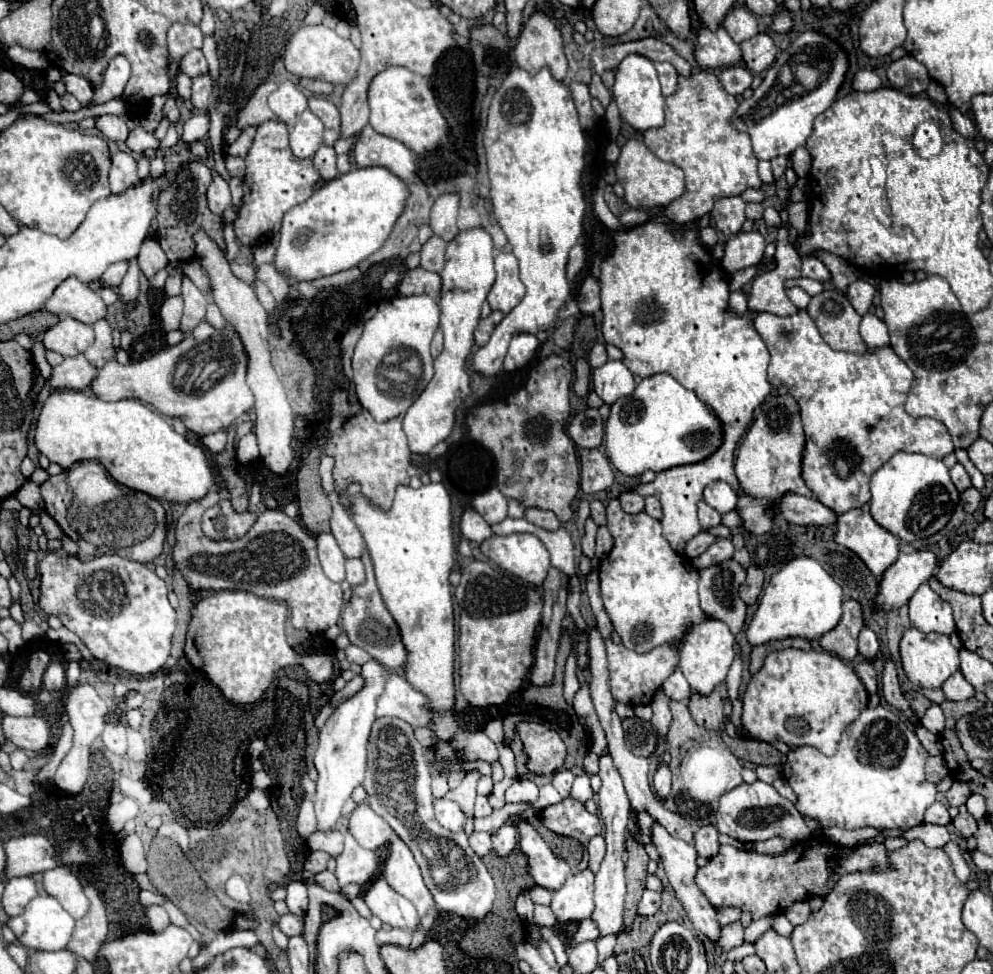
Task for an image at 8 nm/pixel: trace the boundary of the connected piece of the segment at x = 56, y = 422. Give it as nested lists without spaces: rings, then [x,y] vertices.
[[[56,391],[46,399],[42,407],[42,413],[36,425],[34,443],[42,455],[46,455],[52,463],[58,463],[64,469],[84,459],[100,461],[108,469],[112,479],[160,501],[170,501],[170,503],[172,501],[178,501],[178,503],[198,501],[214,485],[214,475],[212,475],[204,449],[188,441],[184,435],[176,433],[174,427],[158,411],[148,409],[138,399],[122,399],[122,401],[110,403],[84,391]]]

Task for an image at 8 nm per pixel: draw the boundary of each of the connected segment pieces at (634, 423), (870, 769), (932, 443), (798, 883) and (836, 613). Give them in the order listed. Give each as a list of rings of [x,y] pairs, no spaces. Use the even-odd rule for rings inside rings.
[[[656,373],[642,379],[632,395],[622,397],[612,405],[612,413],[606,421],[606,455],[620,473],[630,477],[642,475],[648,469],[658,473],[670,467],[704,461],[722,445],[722,439],[724,439],[724,429],[720,419],[714,415],[714,411],[702,399],[698,399],[694,391],[684,389],[668,373]]]
[[[886,705],[866,707],[860,713],[860,717],[842,735],[836,755],[826,757],[818,749],[808,745],[792,749],[786,757],[784,769],[786,769],[786,775],[790,771],[788,783],[798,795],[798,803],[796,803],[798,811],[804,817],[818,819],[824,825],[824,829],[834,825],[840,829],[858,829],[858,827],[912,829],[920,825],[924,819],[926,807],[936,801],[936,785],[926,781],[924,777],[924,763],[928,759],[928,753],[918,741],[914,729],[908,725],[912,723],[902,713]]]
[[[806,309],[790,317],[758,313],[754,329],[772,355],[768,381],[774,387],[786,385],[800,405],[806,433],[802,477],[816,499],[838,515],[870,501],[870,477],[894,453],[910,451],[942,459],[954,451],[944,423],[910,417],[904,411],[914,375],[892,347],[866,349],[862,355],[834,351],[824,343]]]
[[[814,835],[806,841],[796,843],[780,855],[764,855],[756,851],[736,849],[732,845],[720,845],[716,857],[712,857],[696,873],[696,885],[712,903],[714,909],[738,907],[748,911],[752,919],[772,917],[778,911],[784,913],[798,901],[810,897],[826,897],[836,881],[846,873],[856,871],[888,871],[888,849],[884,843],[866,843],[854,847],[838,847],[824,835]],[[836,861],[836,867],[830,863]]]
[[[796,557],[788,561],[762,593],[760,605],[746,631],[750,645],[762,645],[770,639],[804,637],[818,639],[838,625],[842,617],[842,587],[812,557]]]

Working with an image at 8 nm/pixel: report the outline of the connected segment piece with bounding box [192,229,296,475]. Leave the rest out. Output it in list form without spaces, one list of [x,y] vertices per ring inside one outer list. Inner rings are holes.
[[[198,229],[194,235],[194,245],[196,245],[196,259],[202,265],[204,273],[210,279],[210,297],[218,305],[222,317],[234,327],[234,331],[240,335],[240,341],[244,345],[246,357],[248,357],[248,371],[246,371],[246,381],[256,397],[254,401],[254,411],[256,411],[256,437],[258,437],[258,447],[260,447],[260,457],[264,459],[264,465],[282,475],[288,471],[290,463],[296,455],[290,447],[292,443],[292,429],[294,429],[294,413],[292,407],[286,399],[284,385],[280,383],[272,363],[270,363],[270,351],[268,351],[268,341],[270,341],[270,331],[268,331],[268,313],[260,305],[256,291],[250,283],[238,279],[230,263],[226,259],[226,251],[212,239],[204,229]]]

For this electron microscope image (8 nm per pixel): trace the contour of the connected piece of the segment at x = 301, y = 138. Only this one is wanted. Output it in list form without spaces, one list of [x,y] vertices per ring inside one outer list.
[[[306,109],[300,121],[294,125],[294,129],[290,129],[292,153],[300,159],[312,159],[322,145],[322,135],[324,135],[322,121],[310,109]]]

